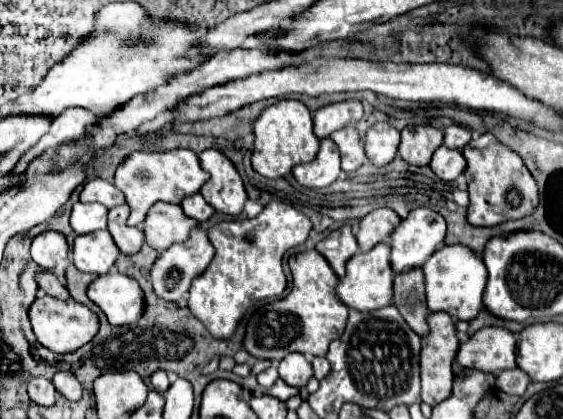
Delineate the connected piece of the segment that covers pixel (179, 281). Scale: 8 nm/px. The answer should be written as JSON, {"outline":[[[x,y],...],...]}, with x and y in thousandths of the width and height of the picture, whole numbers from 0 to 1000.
{"outline":[[[345,544],[337,554],[337,568],[323,582],[306,582],[298,597],[291,597],[277,625],[270,630],[270,644],[266,644],[266,663],[270,663],[270,683],[274,683],[274,697],[277,706],[284,706],[288,716],[302,716],[302,721],[316,721],[320,711],[327,711],[334,702],[334,687],[337,687],[337,673],[355,659],[366,635],[373,630],[373,621],[380,616],[380,592],[377,582],[369,578],[369,563],[359,544]]]}

